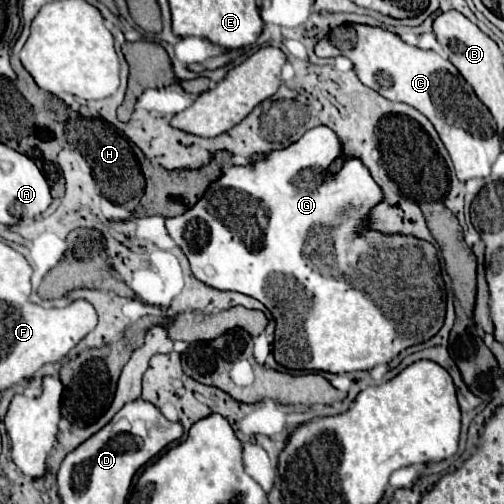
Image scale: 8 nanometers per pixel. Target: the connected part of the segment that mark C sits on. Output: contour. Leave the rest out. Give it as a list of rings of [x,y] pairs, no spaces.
[[[342,25],[334,29],[322,41],[318,41],[316,55],[336,57],[338,49],[354,63],[356,75],[366,87],[374,89],[390,101],[408,103],[428,117],[456,167],[456,177],[462,183],[474,177],[484,179],[490,175],[490,169],[500,155],[496,121],[448,59],[434,51],[410,47],[396,33],[370,25]]]

